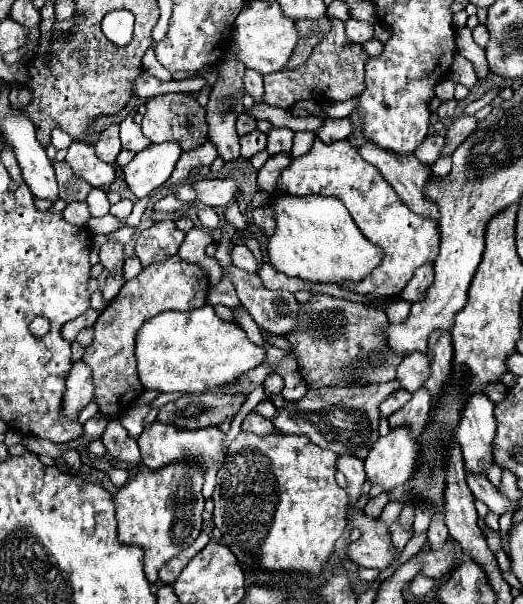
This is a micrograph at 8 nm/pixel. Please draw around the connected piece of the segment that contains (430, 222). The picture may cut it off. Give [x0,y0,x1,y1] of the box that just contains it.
[278,139,440,297]

